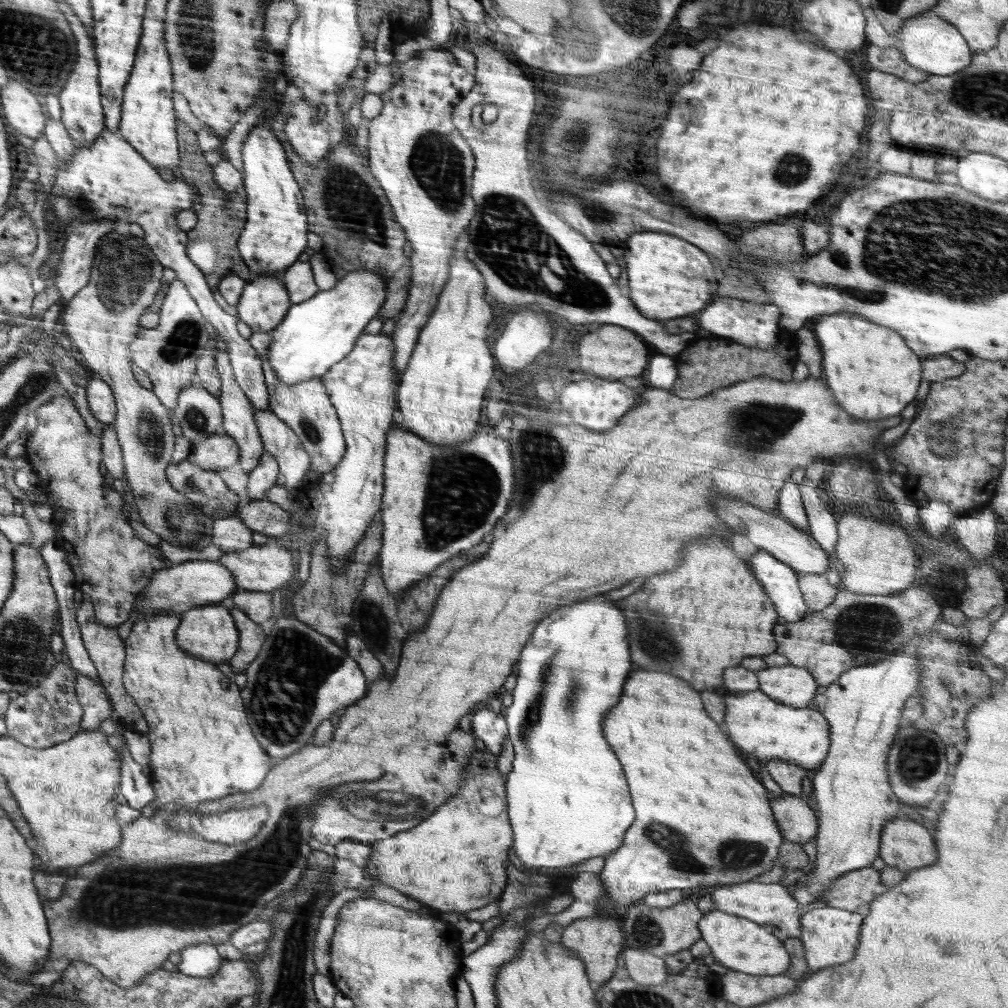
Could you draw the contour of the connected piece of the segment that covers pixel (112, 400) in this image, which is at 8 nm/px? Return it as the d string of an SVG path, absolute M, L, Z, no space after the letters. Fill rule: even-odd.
M91 375L86 387L88 409L96 420L103 424L113 424L117 418L117 402L113 388L102 378Z

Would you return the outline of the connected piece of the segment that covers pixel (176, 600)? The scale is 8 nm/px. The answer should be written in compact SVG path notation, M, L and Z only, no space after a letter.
M184 561L170 568L157 570L153 574L149 586L137 596L132 620L149 619L150 616L155 616L164 610L172 610L182 616L182 612L192 610L194 606L229 601L236 590L238 588L233 573L218 561Z

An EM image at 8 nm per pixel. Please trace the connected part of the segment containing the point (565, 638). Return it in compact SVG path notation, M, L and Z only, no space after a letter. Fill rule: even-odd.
M590 596L578 604L572 606L564 606L556 612L552 612L546 620L542 620L530 642L524 646L522 654L520 654L520 662L518 662L518 682L514 688L514 702L510 704L504 718L507 724L507 734L514 747L514 761L512 769L508 773L505 780L505 795L507 800L507 813L513 832L512 848L515 852L515 862L520 866L521 870L526 873L553 872L564 866L580 865L585 860L603 857L608 858L616 853L616 850L622 847L624 834L630 825L634 822L635 812L632 808L630 791L628 783L624 778L624 772L617 756L614 754L612 747L606 742L602 734L601 724L604 720L608 708L612 708L622 694L622 686L630 674L630 652L628 652L628 628L626 621L618 604L608 598L602 596Z

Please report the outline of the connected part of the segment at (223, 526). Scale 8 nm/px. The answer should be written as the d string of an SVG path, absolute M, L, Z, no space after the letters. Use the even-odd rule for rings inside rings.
M240 517L215 519L213 545L218 546L224 553L250 548L254 545L253 531Z

